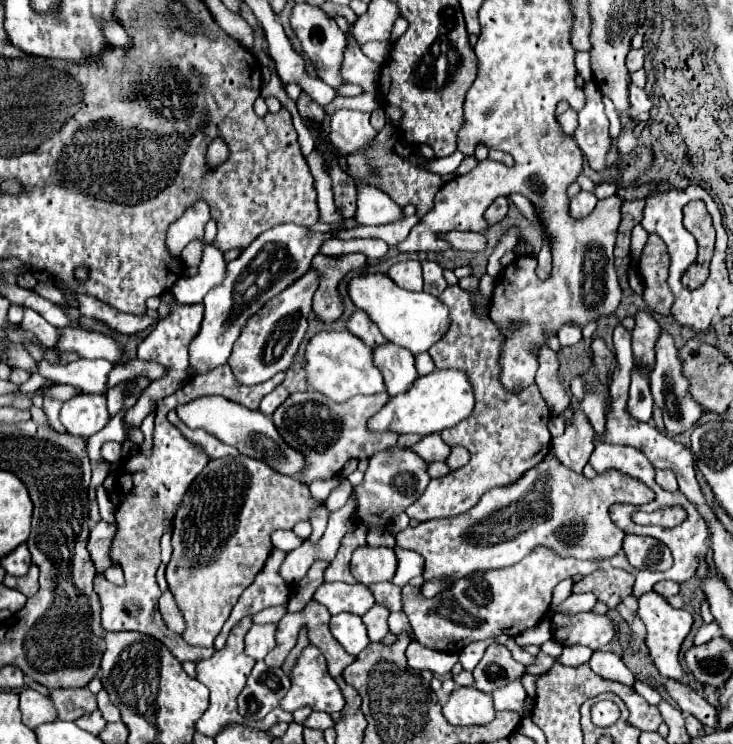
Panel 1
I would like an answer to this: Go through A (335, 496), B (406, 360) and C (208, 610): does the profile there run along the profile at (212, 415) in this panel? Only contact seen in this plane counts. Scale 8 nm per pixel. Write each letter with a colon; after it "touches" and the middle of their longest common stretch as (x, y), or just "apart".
A: apart
B: apart
C: touches (268, 466)

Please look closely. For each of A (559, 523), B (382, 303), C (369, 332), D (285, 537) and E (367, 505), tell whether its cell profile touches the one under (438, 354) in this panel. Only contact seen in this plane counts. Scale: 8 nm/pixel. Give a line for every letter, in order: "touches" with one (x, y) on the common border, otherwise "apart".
A: touches (487, 491)
B: touches (450, 322)
C: apart
D: apart
E: touches (420, 496)

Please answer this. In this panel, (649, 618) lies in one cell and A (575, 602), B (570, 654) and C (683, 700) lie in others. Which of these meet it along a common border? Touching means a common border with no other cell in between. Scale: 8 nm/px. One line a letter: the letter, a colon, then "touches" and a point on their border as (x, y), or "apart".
A: apart
B: apart
C: touches (674, 679)

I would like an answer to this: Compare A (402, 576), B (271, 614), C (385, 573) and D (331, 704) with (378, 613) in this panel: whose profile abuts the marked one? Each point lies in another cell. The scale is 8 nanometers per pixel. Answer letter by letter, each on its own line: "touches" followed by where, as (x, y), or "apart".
A: apart
B: apart
C: apart
D: apart

